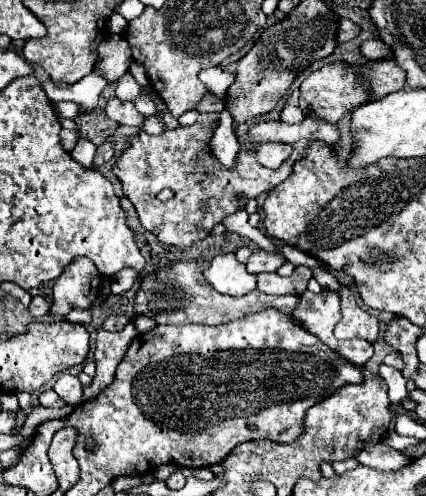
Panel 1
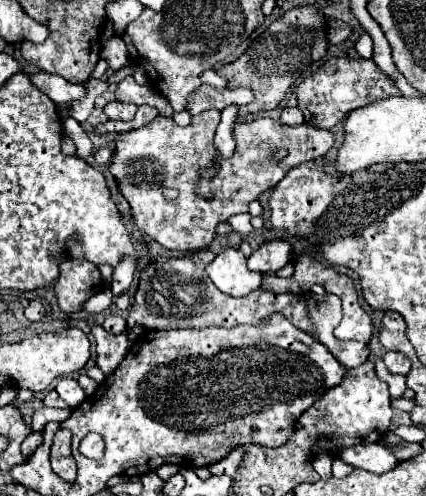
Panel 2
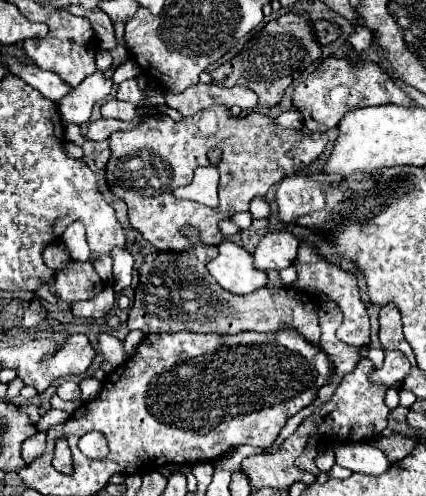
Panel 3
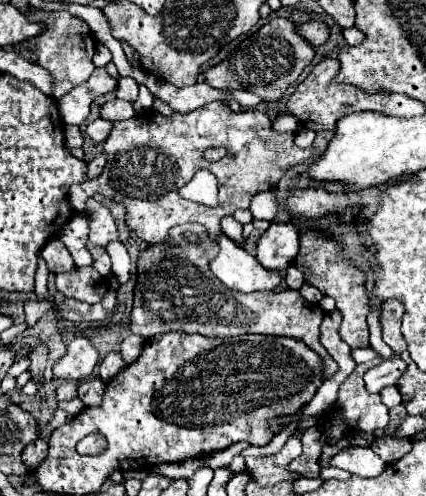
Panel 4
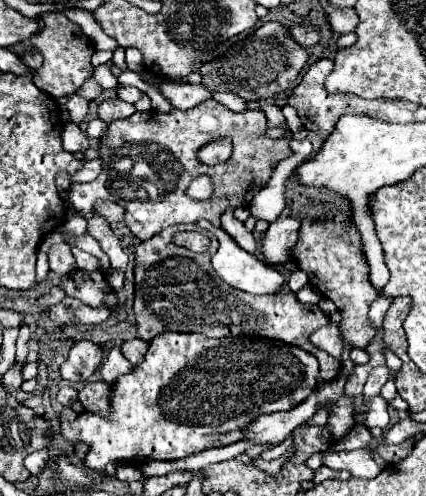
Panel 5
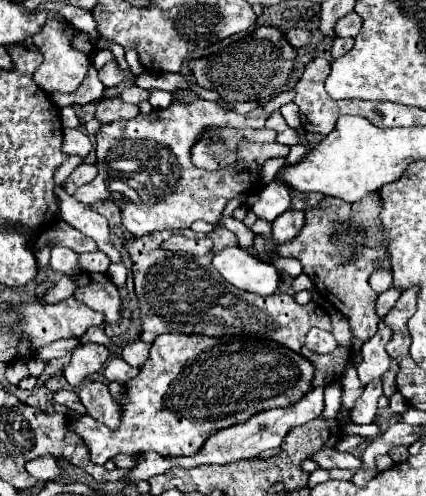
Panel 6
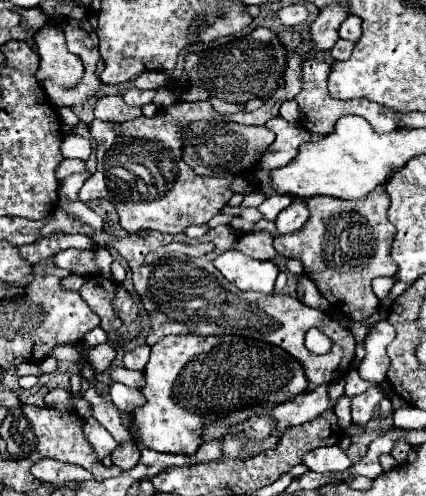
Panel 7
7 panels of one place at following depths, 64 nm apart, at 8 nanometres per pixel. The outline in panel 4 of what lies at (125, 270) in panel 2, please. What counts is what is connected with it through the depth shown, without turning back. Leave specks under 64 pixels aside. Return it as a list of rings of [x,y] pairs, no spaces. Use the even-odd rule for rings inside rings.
[[[110,242],[106,248],[112,258],[112,274],[118,278],[118,284],[126,284],[130,278],[130,254],[122,242]]]

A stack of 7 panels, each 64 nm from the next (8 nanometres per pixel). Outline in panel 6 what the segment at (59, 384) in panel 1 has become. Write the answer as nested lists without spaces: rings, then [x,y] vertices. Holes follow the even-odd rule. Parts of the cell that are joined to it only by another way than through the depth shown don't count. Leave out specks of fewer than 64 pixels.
[[[58,390],[58,392],[54,394],[54,402],[64,404],[66,408],[71,410],[78,410],[81,415],[86,414],[86,409],[82,406],[82,402],[74,390]]]

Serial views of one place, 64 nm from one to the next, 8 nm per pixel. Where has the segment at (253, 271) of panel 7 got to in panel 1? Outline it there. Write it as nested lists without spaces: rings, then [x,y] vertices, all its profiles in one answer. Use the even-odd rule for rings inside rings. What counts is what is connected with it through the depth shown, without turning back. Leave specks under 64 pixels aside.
[[[234,254],[216,256],[204,270],[204,278],[216,292],[228,296],[244,296],[256,288],[256,276],[248,274],[246,266]]]

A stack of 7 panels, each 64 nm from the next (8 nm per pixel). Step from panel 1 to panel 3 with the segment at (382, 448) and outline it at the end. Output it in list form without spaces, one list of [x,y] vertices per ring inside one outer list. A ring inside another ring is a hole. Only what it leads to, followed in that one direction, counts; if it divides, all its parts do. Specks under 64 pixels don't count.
[[[340,444],[336,448],[336,464],[370,476],[384,474],[392,462],[388,456],[372,444]]]

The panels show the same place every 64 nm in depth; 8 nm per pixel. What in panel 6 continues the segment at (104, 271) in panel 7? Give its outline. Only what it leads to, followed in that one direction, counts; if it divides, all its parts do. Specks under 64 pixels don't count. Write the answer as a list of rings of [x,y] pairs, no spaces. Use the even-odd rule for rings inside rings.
[[[100,250],[96,254],[78,254],[80,266],[88,272],[98,272],[106,274],[108,267],[111,264],[110,259],[106,258]]]

